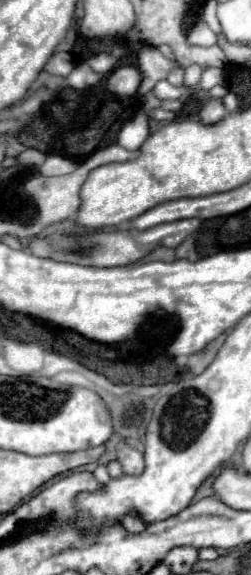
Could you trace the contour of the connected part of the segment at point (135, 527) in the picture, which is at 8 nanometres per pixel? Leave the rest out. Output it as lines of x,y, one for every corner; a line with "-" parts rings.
125,517
123,523
121,523
129,533
143,533
147,529
147,525
141,521
141,519
133,519
133,517

